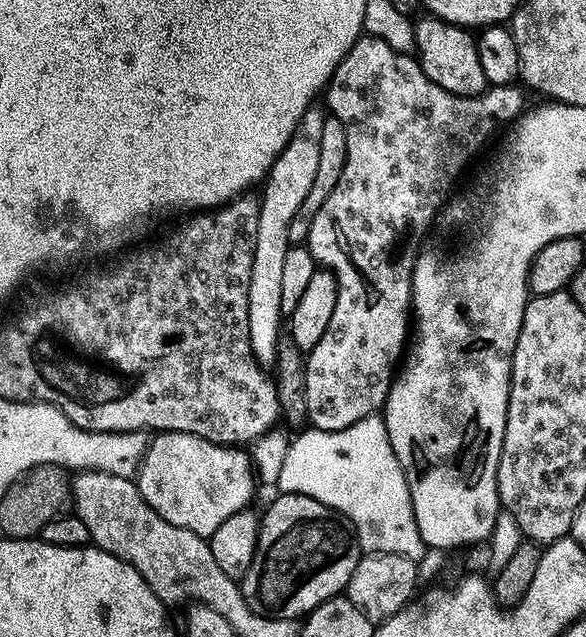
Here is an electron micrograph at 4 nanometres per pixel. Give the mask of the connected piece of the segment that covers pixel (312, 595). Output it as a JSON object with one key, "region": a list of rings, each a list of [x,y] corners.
{"region":[[[284,492],[275,497],[267,506],[266,513],[261,513],[256,554],[252,558],[252,566],[248,566],[241,578],[240,588],[248,594],[250,605],[252,610],[256,610],[256,614],[296,620],[307,616],[317,604],[323,604],[328,598],[345,593],[352,578],[352,570],[356,570],[364,553],[354,523],[344,514],[304,494]]]}

